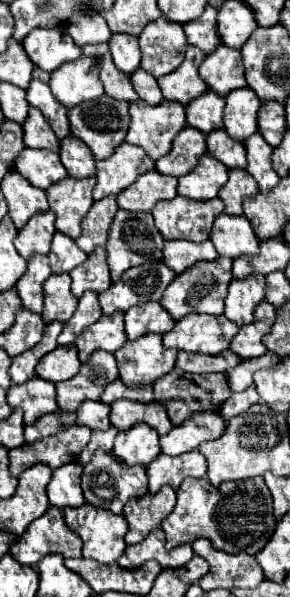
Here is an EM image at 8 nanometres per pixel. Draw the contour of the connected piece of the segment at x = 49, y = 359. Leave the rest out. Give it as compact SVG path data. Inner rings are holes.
M74 345L68 347L56 347L52 353L42 357L40 365L36 365L36 375L40 379L60 383L70 377L74 377L80 371L80 359Z

